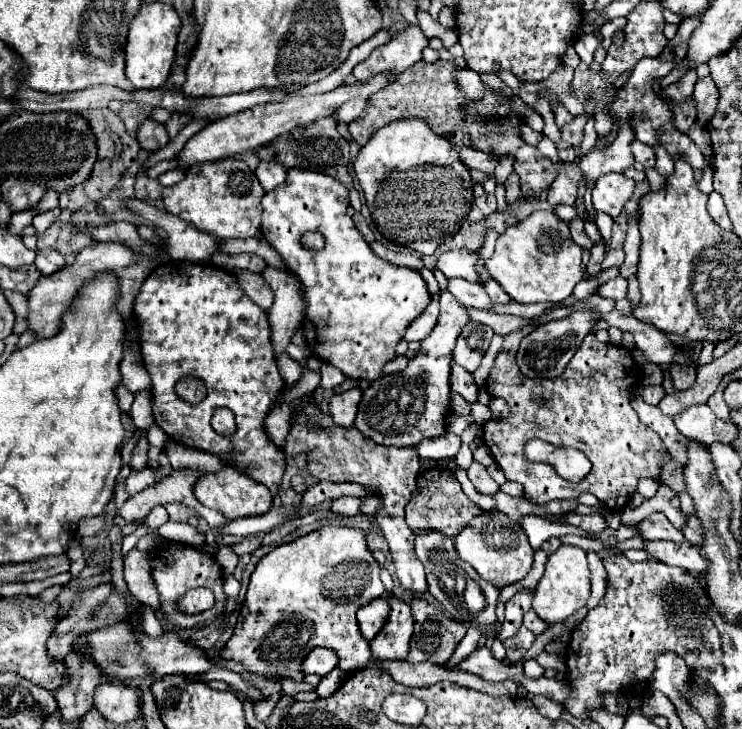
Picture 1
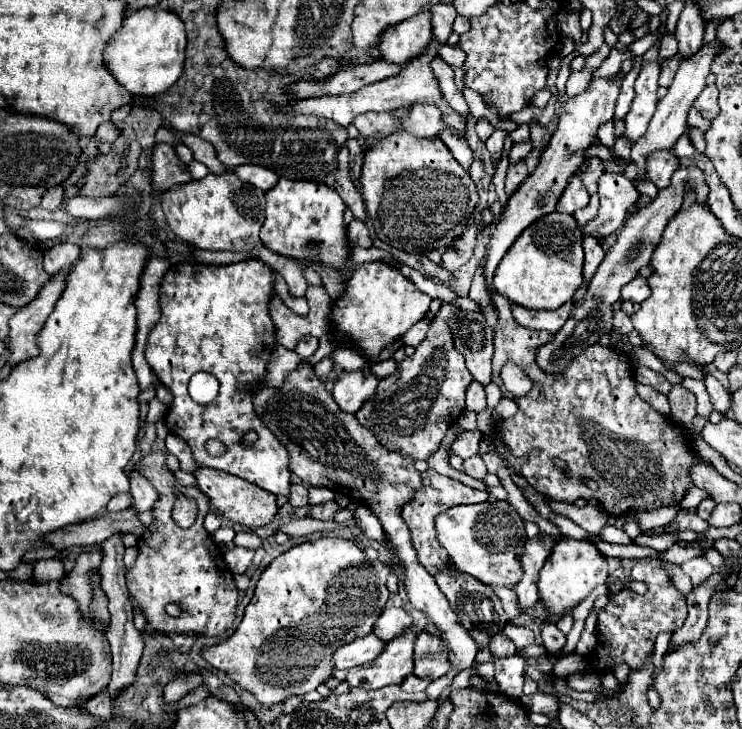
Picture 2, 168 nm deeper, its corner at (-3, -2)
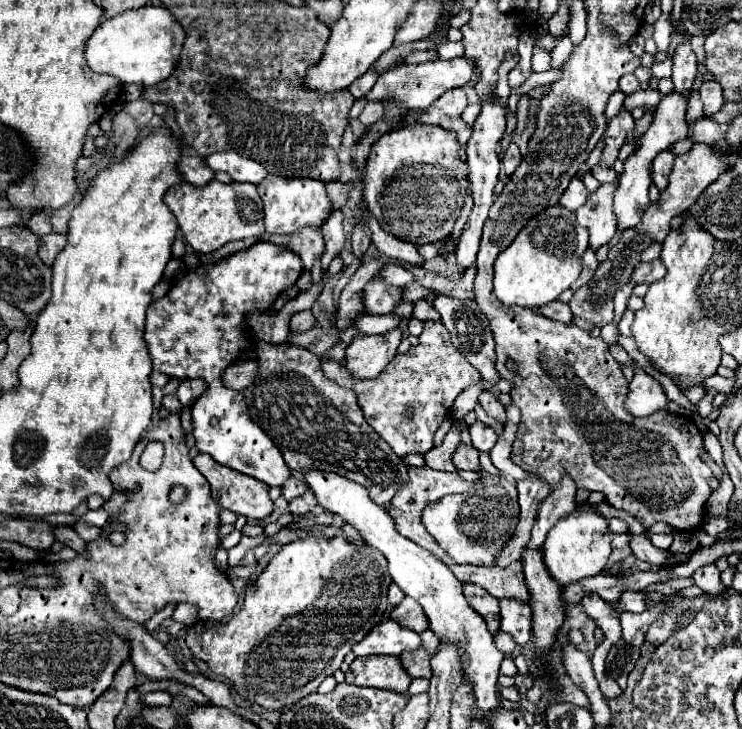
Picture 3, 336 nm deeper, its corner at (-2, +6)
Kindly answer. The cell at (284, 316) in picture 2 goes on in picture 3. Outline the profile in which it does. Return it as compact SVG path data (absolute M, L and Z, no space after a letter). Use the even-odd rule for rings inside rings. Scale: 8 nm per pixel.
M311 310L296 313L290 318L290 331L292 333L301 333L309 330L315 323Z

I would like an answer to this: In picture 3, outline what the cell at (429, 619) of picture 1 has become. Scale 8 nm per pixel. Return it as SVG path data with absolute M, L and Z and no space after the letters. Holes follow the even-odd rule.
M420 646L418 650L414 652L402 652L400 654L400 660L402 660L402 666L406 668L406 672L412 676L412 678L430 678L432 674L432 668L430 668L430 654Z

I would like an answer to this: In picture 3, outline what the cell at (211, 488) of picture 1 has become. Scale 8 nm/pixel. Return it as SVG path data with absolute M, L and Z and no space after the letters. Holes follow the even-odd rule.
M198 454L194 458L194 466L202 472L202 476L210 482L212 486L212 496L214 496L214 502L234 514L242 514L246 516L248 520L262 520L266 516L272 514L274 510L274 502L270 500L268 496L268 486L264 482L258 482L250 476L244 476L244 474L238 474L236 470L230 470L228 466L222 466L218 462L214 462L208 454Z

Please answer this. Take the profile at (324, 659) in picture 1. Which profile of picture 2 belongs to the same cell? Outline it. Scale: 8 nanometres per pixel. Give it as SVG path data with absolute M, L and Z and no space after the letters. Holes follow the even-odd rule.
M375 634L355 638L355 642L335 650L333 666L335 666L335 670L349 670L353 666L363 666L363 664L375 660L385 650L385 644L387 642L383 642L381 638L375 638Z

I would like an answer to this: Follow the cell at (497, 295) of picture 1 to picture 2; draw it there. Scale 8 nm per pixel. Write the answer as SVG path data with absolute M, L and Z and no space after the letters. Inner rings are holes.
M573 302L563 304L559 310L523 310L523 306L513 304L513 316L521 326L527 326L533 330L547 330L555 334L569 318L571 308L573 308Z

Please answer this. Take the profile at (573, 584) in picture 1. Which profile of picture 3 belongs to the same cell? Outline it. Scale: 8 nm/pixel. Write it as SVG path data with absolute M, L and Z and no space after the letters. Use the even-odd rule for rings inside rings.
M588 502L578 504L578 508L564 518L562 522L558 522L544 546L544 564L550 572L550 576L562 586L566 588L572 582L590 578L590 576L598 576L600 572L604 572L608 556L610 556L610 538L608 538L608 522L606 518L598 516L596 512L588 510Z

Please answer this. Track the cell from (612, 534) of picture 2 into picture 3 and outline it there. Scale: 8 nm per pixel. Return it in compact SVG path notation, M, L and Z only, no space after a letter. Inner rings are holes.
M628 534L628 538L630 538L630 548L638 560L644 560L644 562L654 564L654 566L662 566L664 560L668 558L668 552L652 546L652 542L646 536Z

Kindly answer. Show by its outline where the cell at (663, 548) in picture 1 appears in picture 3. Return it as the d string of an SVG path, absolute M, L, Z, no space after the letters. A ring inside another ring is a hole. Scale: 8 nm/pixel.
M708 564L708 566L702 566L694 572L694 582L698 588L702 588L706 594L710 596L718 596L720 592L724 592L726 588L720 584L720 572L714 564Z

